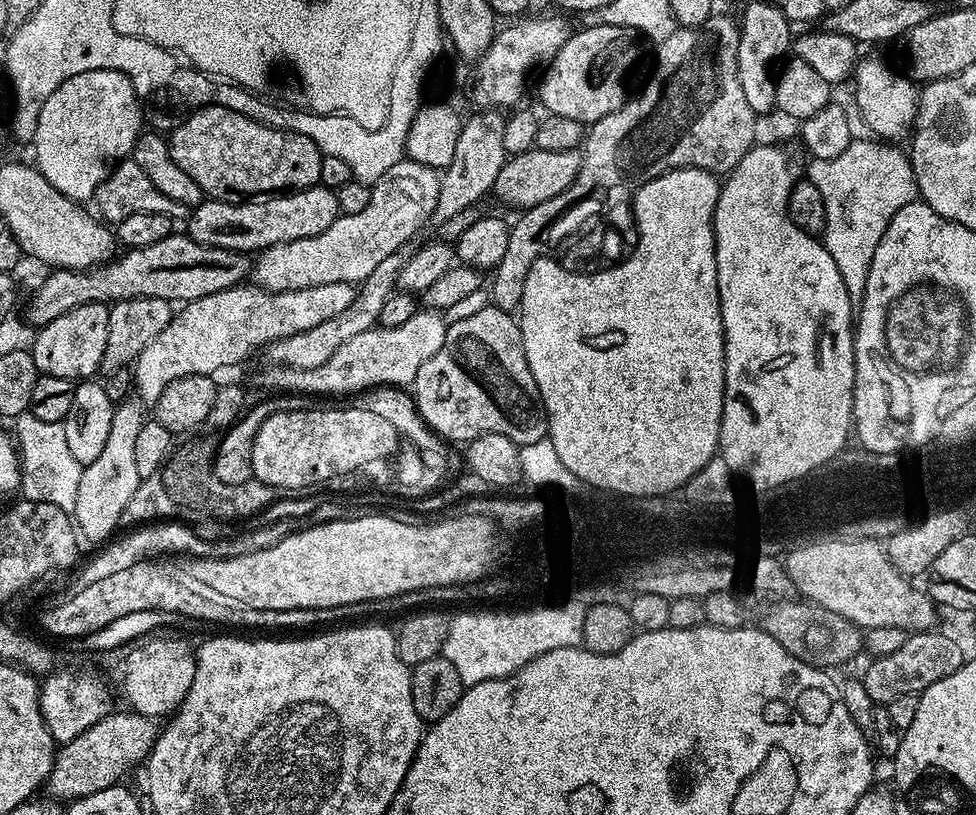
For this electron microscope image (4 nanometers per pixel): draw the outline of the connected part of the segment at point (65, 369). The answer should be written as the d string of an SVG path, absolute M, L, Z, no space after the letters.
M87 304L86 306L74 306L74 310L66 310L62 318L54 318L45 328L35 333L36 341L30 344L30 351L33 356L34 366L40 374L53 376L54 378L66 378L73 382L83 382L95 377L96 371L101 371L104 354L106 352L106 326L110 326L108 317L109 305Z

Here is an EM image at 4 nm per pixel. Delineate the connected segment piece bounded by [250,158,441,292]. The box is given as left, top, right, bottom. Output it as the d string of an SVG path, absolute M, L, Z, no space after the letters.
M403 158L371 185L370 206L366 206L366 210L361 210L359 214L337 216L332 225L322 230L322 234L263 249L255 257L250 273L255 287L268 292L285 292L330 286L330 282L359 285L381 261L411 241L424 220L425 224L431 221L440 183L437 169Z

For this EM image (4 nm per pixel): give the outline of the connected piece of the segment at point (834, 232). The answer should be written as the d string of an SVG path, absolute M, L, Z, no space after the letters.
M853 140L853 142L836 158L811 159L809 161L807 179L818 187L819 194L826 207L826 230L822 237L828 256L833 258L836 272L843 280L845 295L848 295L854 308L859 307L865 296L866 278L869 277L870 262L874 252L894 218L894 214L914 199L917 199L918 190L914 178L911 159L904 155L896 146L876 140Z

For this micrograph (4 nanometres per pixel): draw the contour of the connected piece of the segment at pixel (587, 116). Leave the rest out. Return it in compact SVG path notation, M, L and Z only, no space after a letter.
M593 23L592 28L584 28L581 32L573 31L562 50L543 69L544 81L540 84L540 100L544 103L544 112L574 118L574 122L582 122L585 126L597 124L606 114L614 114L629 99L628 75L636 64L637 37L622 26Z

